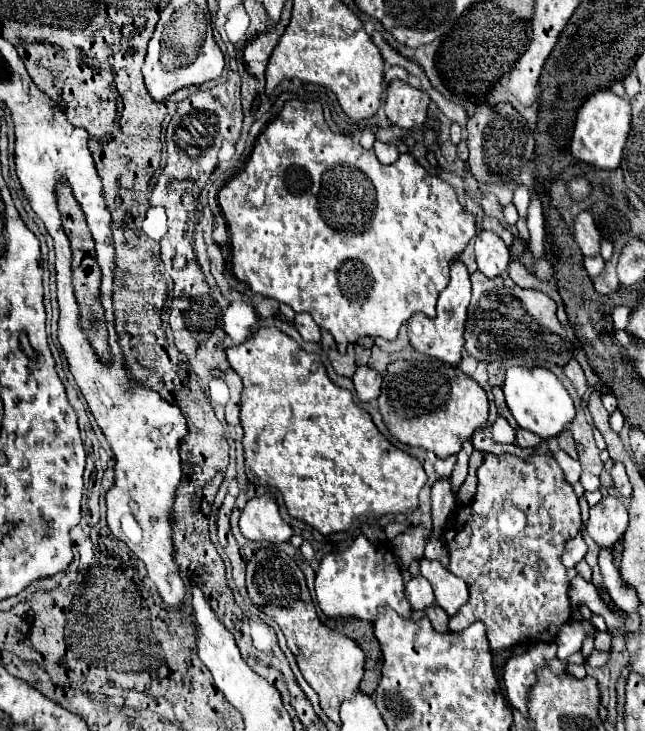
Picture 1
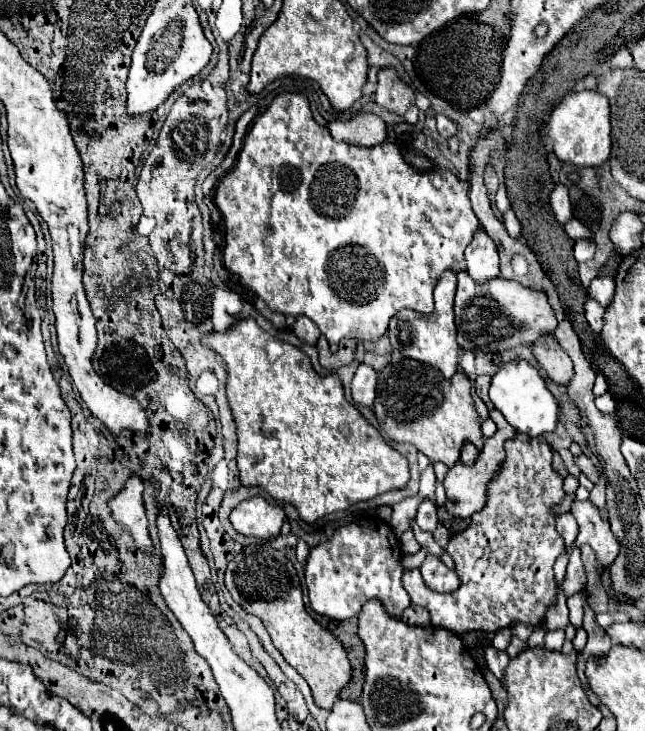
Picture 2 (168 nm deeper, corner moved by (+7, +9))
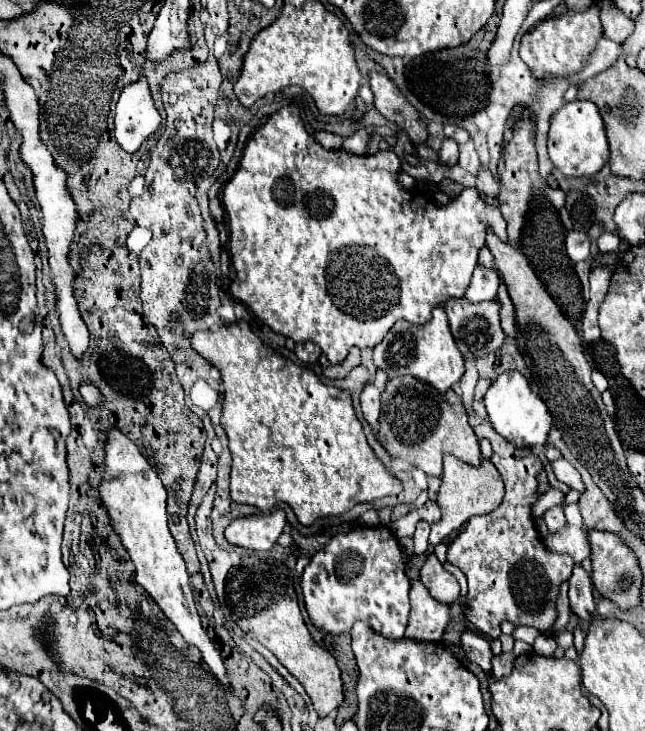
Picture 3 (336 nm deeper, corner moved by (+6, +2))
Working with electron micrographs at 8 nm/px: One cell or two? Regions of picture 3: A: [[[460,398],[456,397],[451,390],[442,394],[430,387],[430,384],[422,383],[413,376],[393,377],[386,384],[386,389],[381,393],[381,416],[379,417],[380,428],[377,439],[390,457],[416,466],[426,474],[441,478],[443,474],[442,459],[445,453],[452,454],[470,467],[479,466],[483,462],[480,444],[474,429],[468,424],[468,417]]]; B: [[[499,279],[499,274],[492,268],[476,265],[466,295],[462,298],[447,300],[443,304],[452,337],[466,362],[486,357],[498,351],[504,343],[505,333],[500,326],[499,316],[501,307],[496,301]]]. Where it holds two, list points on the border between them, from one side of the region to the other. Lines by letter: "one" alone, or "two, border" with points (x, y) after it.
A: one
B: two, border (462, 297), (465, 297), (472, 303), (495, 300)

